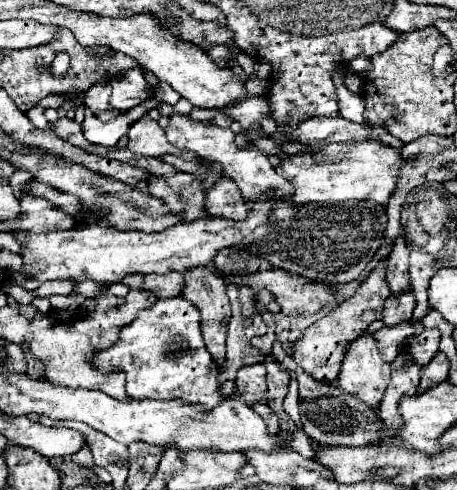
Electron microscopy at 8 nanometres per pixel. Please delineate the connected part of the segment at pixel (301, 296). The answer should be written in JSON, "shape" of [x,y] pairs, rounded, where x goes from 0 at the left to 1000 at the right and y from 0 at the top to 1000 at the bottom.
{"shape":[[[582,549],[534,565],[508,561],[503,573],[516,582],[547,582],[556,598],[573,590],[591,590],[600,610],[617,627],[617,639],[626,643],[643,643],[643,639],[678,643],[691,639],[713,618],[731,614],[731,602],[713,582],[683,578],[661,565],[639,565],[617,549]]]}

